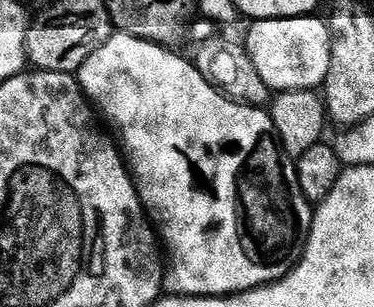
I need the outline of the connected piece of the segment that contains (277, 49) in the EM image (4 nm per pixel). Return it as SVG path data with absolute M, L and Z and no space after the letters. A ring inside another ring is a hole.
M302 16L300 18L274 18L274 19L260 19L255 20L248 31L246 39L244 38L244 46L246 51L252 57L253 64L256 65L257 72L260 73L260 77L263 78L264 83L270 87L273 92L281 93L287 91L307 91L315 90L320 86L323 86L326 81L328 73L328 65L331 63L331 41L333 36L330 33L329 26L322 20L318 19L319 16Z

